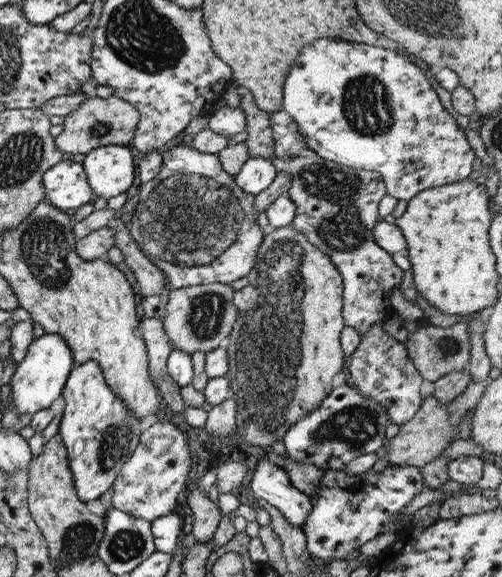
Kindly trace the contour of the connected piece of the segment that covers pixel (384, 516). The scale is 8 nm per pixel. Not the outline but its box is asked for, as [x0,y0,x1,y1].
[302,465,423,560]

